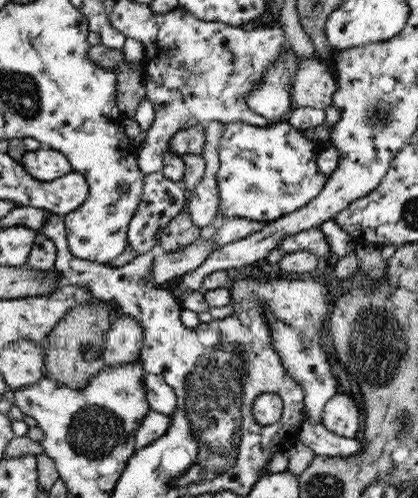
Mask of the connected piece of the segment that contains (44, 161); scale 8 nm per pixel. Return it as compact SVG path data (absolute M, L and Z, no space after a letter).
M39 148L36 151L27 151L19 164L40 182L50 182L73 171L66 156L54 149Z

